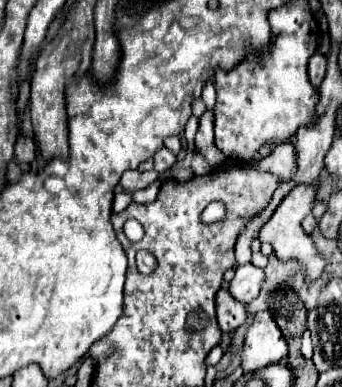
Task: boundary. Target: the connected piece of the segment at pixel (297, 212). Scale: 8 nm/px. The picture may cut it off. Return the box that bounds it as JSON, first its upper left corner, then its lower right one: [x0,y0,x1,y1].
[265,184,325,280]

